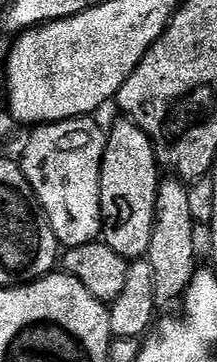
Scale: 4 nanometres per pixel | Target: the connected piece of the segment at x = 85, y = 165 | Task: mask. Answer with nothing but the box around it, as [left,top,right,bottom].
[21,116,107,249]

